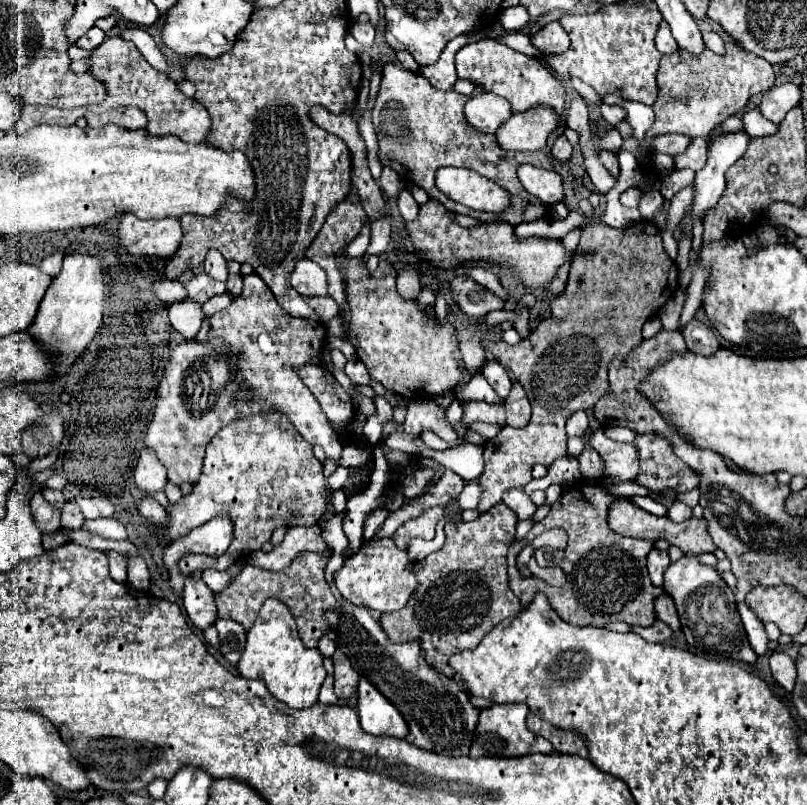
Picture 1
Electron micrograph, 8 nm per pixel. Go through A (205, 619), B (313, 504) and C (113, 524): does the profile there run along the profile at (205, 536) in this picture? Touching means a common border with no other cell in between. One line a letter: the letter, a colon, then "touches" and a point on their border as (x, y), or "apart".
A: touches (183, 586)
B: touches (205, 523)
C: apart

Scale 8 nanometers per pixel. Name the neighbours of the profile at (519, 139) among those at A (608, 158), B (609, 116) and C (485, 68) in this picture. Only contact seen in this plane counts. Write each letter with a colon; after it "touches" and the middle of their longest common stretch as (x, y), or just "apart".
A: apart
B: apart
C: touches (537, 105)

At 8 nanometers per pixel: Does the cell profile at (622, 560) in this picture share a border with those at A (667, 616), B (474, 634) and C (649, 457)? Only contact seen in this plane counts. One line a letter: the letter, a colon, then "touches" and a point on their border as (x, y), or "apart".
A: touches (654, 605)
B: touches (508, 576)
C: touches (639, 459)

